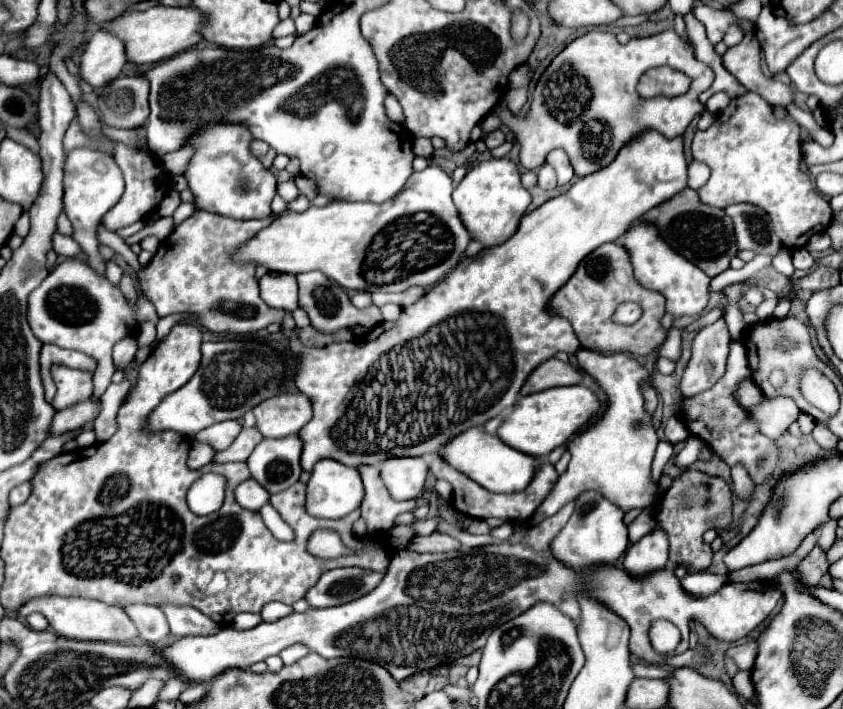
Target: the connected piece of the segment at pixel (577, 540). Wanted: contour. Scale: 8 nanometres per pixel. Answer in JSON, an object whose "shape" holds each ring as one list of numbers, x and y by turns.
{"shape":[[593,490,583,492,575,500,575,512,559,532,559,536,551,542,551,550,559,560,571,568,587,568,595,564,615,564,617,558,627,548,627,526,623,524,623,510,611,504,601,494,593,494]]}

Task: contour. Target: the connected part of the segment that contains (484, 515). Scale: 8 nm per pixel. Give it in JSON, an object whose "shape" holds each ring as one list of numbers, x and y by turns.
{"shape":[[433,456,431,460,431,472,435,476,443,476,443,480,447,480,451,486,453,486,453,500,457,503,457,510,465,514,465,516,471,516,471,518,481,518,481,520,487,520,487,518,507,518,507,520,527,520,533,516,533,512,539,508,539,504,547,498,547,494,551,492,553,484,557,482,557,472,553,468,553,464,541,460,539,462,539,468,531,480,531,484,523,490,523,492,515,492,515,494,495,494,495,492,489,492,485,488,481,488,477,482,469,480,465,474,457,472,455,468,451,468,441,456]]}

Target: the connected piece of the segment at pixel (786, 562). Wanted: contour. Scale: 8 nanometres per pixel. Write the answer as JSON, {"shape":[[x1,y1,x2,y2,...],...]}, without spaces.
{"shape":[[819,530,811,532,811,534,801,542,801,546,799,546,791,556,785,556,785,558,781,558,781,560,771,560,771,562,755,564,755,566,743,568,741,572,731,572,731,574,729,574,729,580,731,580,731,582,771,580,771,578,775,578,779,572,795,568,795,564,799,564,799,560,803,560,803,558,809,554,809,550,817,544,817,538,819,538]]}

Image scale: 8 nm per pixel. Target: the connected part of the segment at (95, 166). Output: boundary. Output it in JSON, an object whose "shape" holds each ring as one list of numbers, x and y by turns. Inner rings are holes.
{"shape":[[77,148,77,150,71,150,67,154,67,162,65,162,65,196,63,196,65,214,67,214,67,218,71,220,71,224,75,228,73,240,79,242,79,246,83,248,83,252,89,258,87,262,101,276,105,276,107,260,101,258,99,242,95,238,95,230,101,224,101,218,109,212,109,208,113,208,113,204,119,202,121,194,123,194,123,176,121,176,119,166,115,164,115,160,109,154,95,152,91,148]]}

